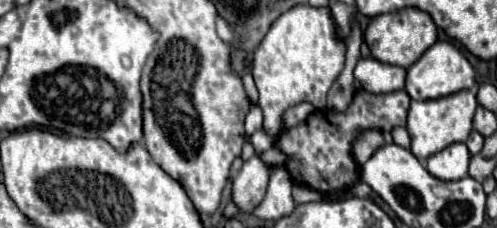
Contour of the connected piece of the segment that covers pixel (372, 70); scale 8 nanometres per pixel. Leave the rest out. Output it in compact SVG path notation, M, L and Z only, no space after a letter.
M360 58L356 68L354 68L356 90L368 90L370 94L390 94L392 90L402 90L404 80L406 80L406 70L404 68L392 66L392 64L382 64L374 58Z

